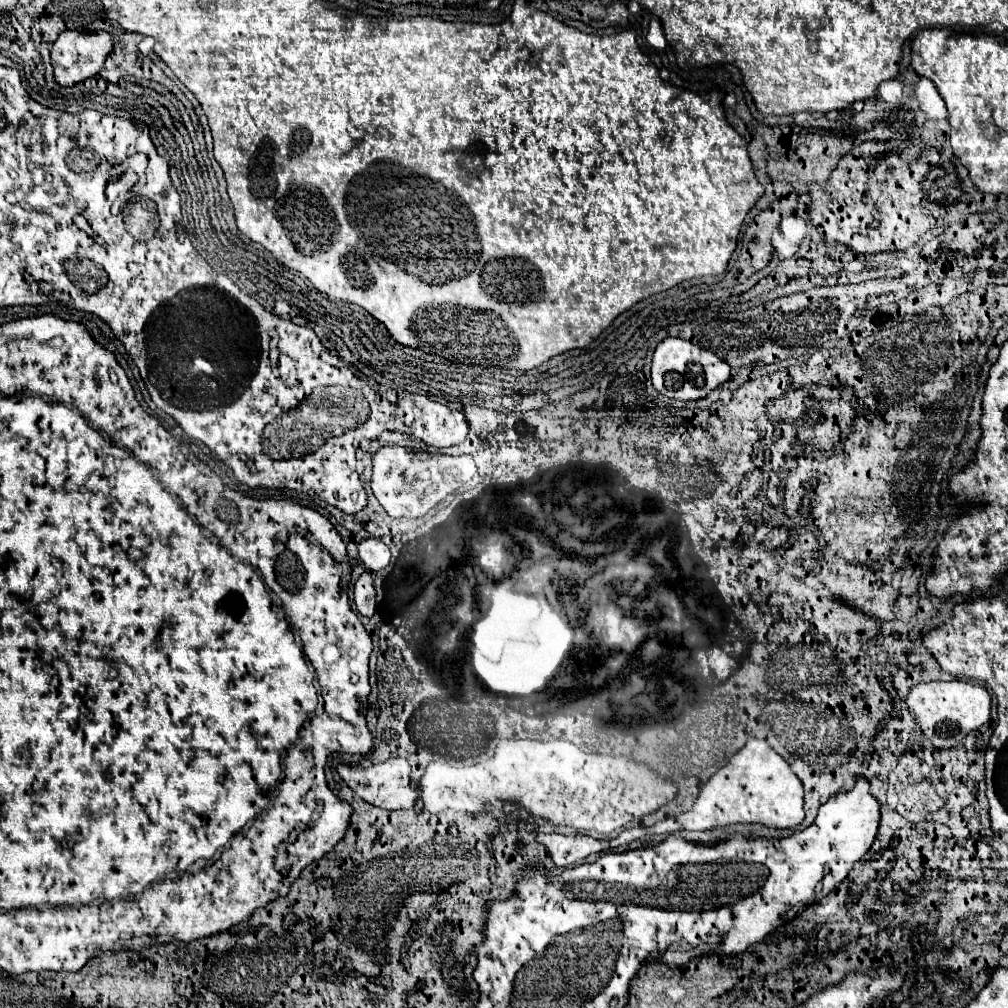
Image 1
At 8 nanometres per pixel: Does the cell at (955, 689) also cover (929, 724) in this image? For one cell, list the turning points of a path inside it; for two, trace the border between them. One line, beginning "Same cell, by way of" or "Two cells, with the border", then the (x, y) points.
Same cell, by way of (946, 705)

